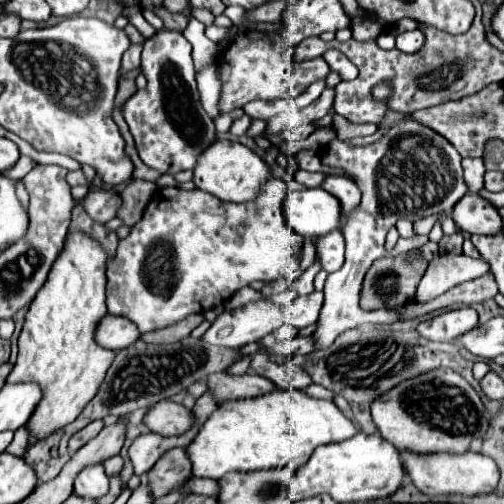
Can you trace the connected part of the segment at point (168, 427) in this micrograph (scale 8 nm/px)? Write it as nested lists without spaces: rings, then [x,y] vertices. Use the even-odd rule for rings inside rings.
[[[164,400],[164,402],[158,402],[144,416],[144,422],[152,432],[160,436],[180,436],[196,424],[196,416],[186,406],[176,404],[172,400]]]

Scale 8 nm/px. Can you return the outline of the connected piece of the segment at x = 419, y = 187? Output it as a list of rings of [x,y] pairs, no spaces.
[[[386,110],[378,128],[386,128],[386,134],[372,144],[352,146],[336,138],[322,150],[322,164],[344,170],[360,188],[362,200],[346,216],[342,226],[346,240],[344,266],[326,278],[324,306],[312,334],[316,350],[330,348],[336,336],[348,328],[364,323],[391,324],[400,320],[398,313],[386,308],[375,310],[375,315],[369,315],[358,306],[366,270],[376,258],[384,256],[386,234],[400,218],[416,222],[442,210],[452,210],[456,202],[468,192],[462,176],[462,156],[436,130],[414,120],[412,114],[396,110]]]

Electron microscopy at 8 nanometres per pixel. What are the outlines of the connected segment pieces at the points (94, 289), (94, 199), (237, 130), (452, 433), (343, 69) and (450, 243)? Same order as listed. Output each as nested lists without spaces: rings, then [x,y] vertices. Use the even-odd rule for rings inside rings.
[[[72,232],[58,254],[46,284],[32,300],[18,338],[18,360],[8,382],[40,382],[44,398],[28,420],[30,444],[76,420],[96,396],[116,352],[98,346],[96,328],[106,316],[106,262],[108,254],[84,232]]]
[[[94,190],[90,192],[82,204],[86,206],[86,212],[98,220],[108,222],[116,216],[116,212],[122,208],[122,196],[118,192],[106,192],[106,190]]]
[[[244,114],[242,118],[238,118],[238,120],[234,120],[234,122],[232,122],[232,128],[230,128],[230,132],[232,132],[234,136],[244,136],[244,134],[248,132],[250,124],[252,124],[252,118],[250,118],[248,114]]]
[[[432,370],[420,378],[402,382],[372,402],[372,418],[380,434],[400,452],[412,454],[464,454],[474,436],[486,434],[490,418],[480,394],[452,370]]]
[[[332,48],[332,50],[326,50],[322,56],[330,64],[330,68],[342,76],[342,80],[352,80],[358,76],[358,68],[352,66],[352,62],[344,54],[340,54],[340,50]]]
[[[452,234],[452,236],[444,236],[444,254],[460,254],[462,252],[462,234]]]

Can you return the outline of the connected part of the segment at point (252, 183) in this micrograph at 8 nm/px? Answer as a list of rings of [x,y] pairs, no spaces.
[[[216,140],[208,150],[204,150],[204,154],[200,156],[200,162],[196,164],[196,170],[194,170],[196,188],[210,192],[224,202],[254,200],[262,192],[262,186],[272,178],[274,176],[272,176],[270,166],[260,156],[256,156],[244,144],[232,142],[232,140]]]

